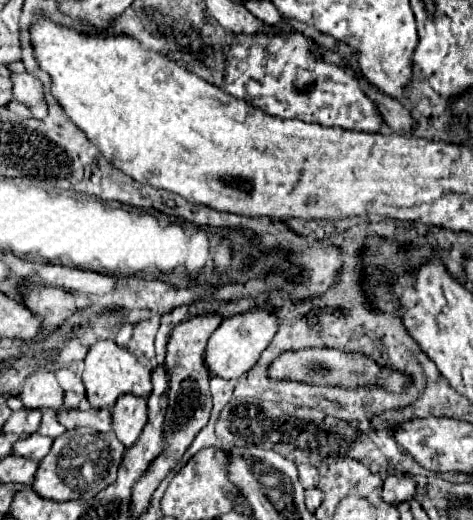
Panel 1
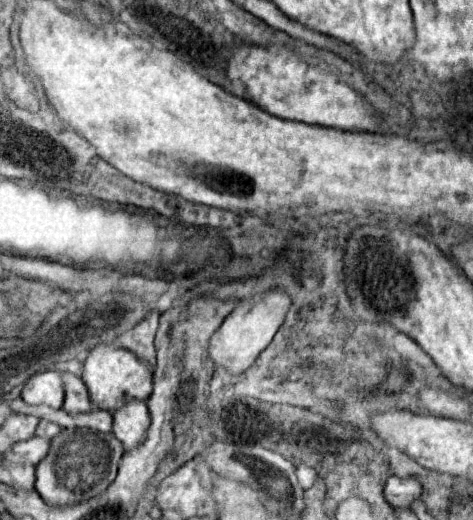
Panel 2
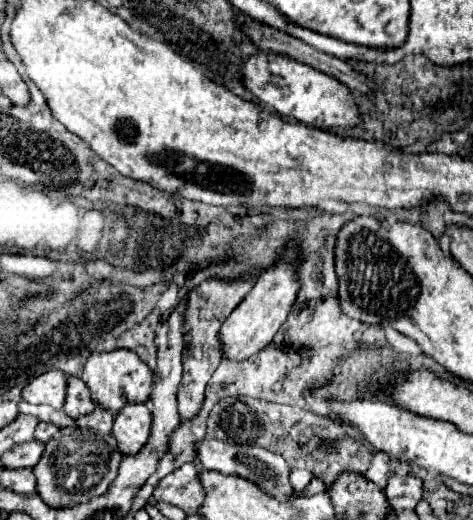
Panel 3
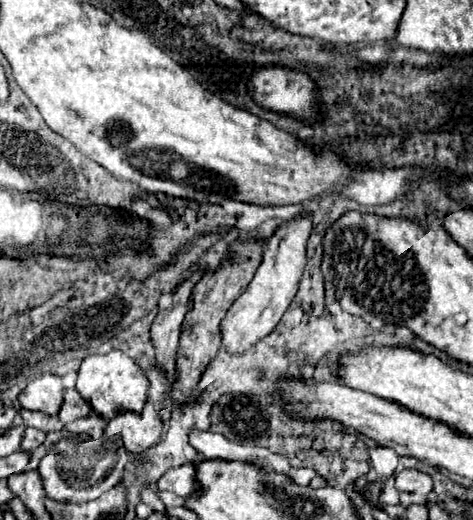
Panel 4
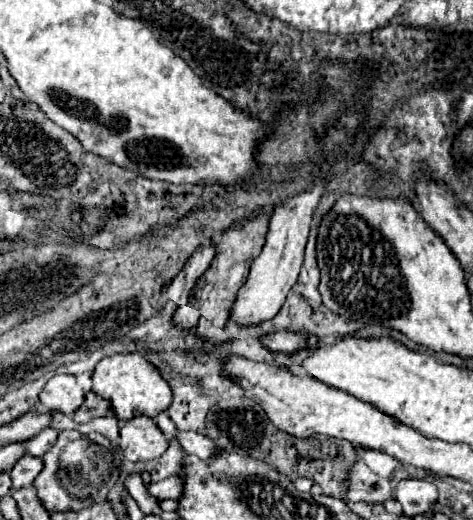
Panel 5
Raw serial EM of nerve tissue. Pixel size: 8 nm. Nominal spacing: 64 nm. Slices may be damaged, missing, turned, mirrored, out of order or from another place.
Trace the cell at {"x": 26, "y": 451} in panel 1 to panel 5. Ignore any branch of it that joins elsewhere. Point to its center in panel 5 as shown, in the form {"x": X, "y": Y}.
{"x": 25, "y": 472}

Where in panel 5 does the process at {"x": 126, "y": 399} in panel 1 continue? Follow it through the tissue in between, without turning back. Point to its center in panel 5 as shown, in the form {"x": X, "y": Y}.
{"x": 142, "y": 439}

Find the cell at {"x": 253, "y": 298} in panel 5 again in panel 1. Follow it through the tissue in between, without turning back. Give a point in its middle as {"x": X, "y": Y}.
{"x": 234, "y": 347}

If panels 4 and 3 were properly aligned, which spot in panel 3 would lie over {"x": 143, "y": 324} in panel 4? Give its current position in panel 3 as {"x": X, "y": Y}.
{"x": 151, "y": 320}

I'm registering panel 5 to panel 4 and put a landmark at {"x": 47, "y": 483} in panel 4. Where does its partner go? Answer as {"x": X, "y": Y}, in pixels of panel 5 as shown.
{"x": 47, "y": 491}

